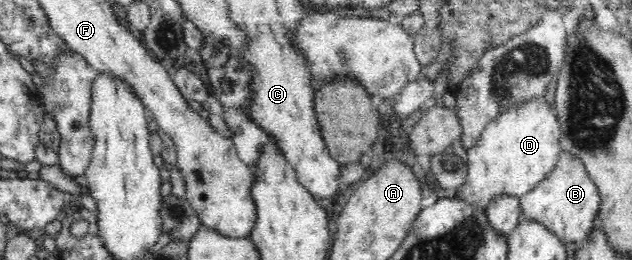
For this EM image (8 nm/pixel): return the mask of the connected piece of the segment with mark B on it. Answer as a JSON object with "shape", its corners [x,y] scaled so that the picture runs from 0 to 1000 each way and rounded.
{"shape":[[[889,581],[878,646],[839,735],[824,758],[824,823],[859,854],[889,915],[892,935],[924,935],[941,877],[951,808],[951,742],[945,704],[935,688],[922,615],[903,581]]]}

